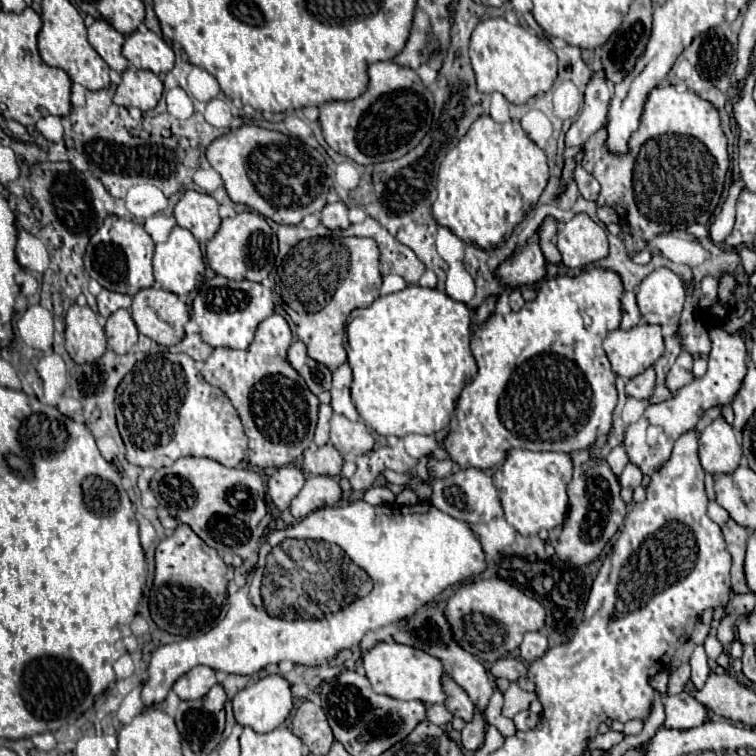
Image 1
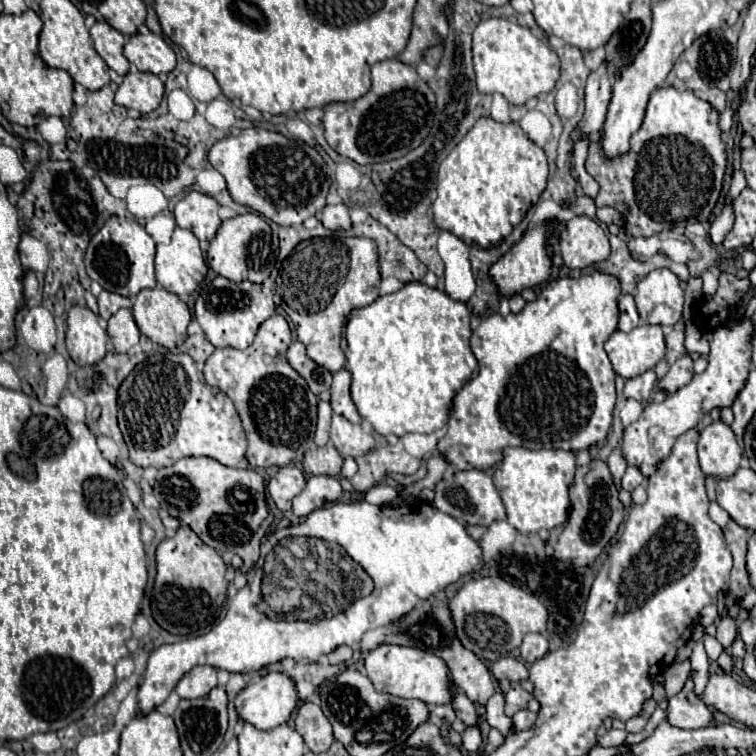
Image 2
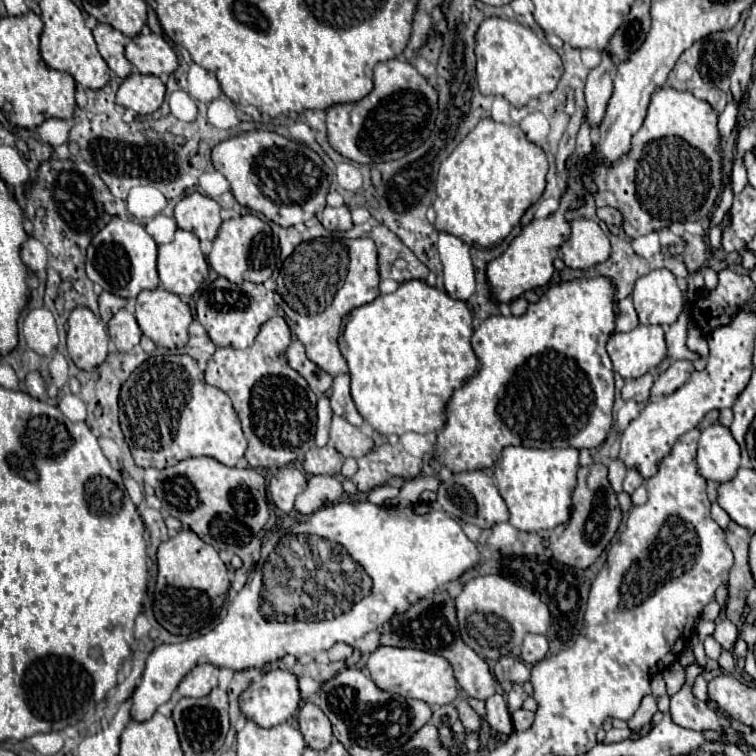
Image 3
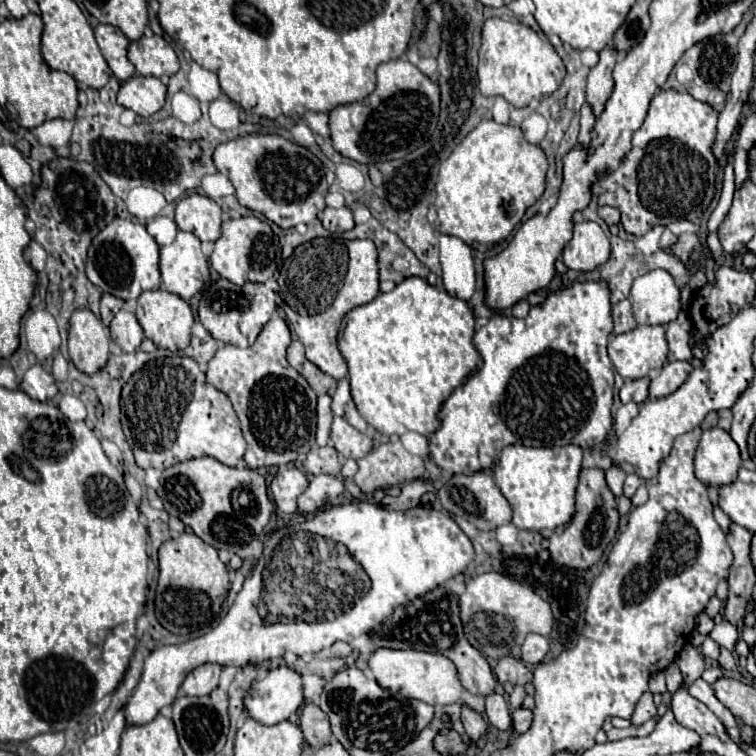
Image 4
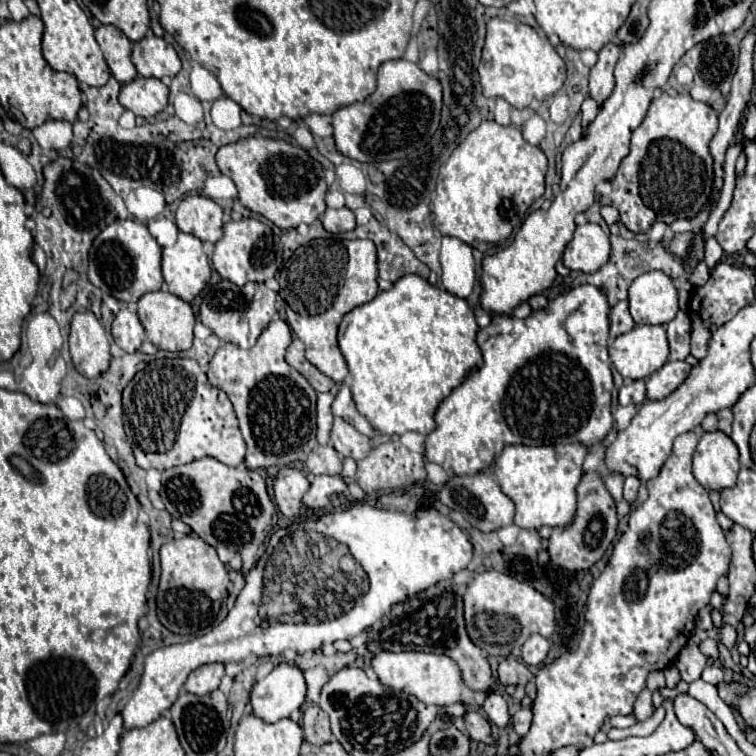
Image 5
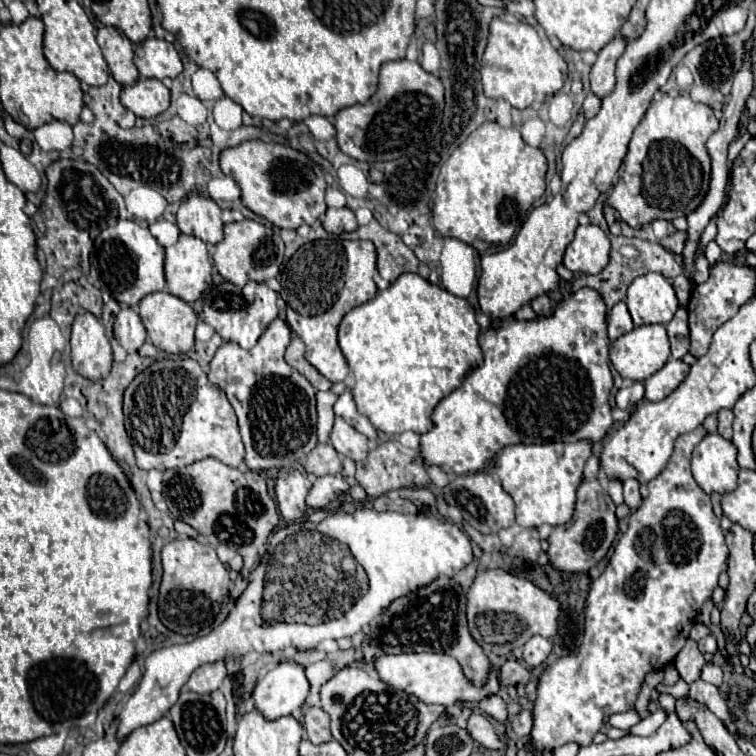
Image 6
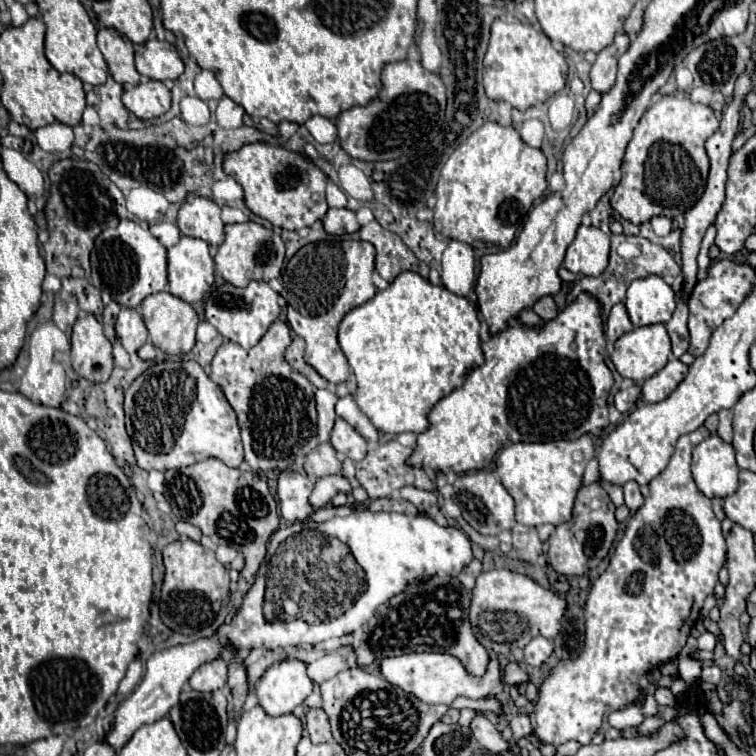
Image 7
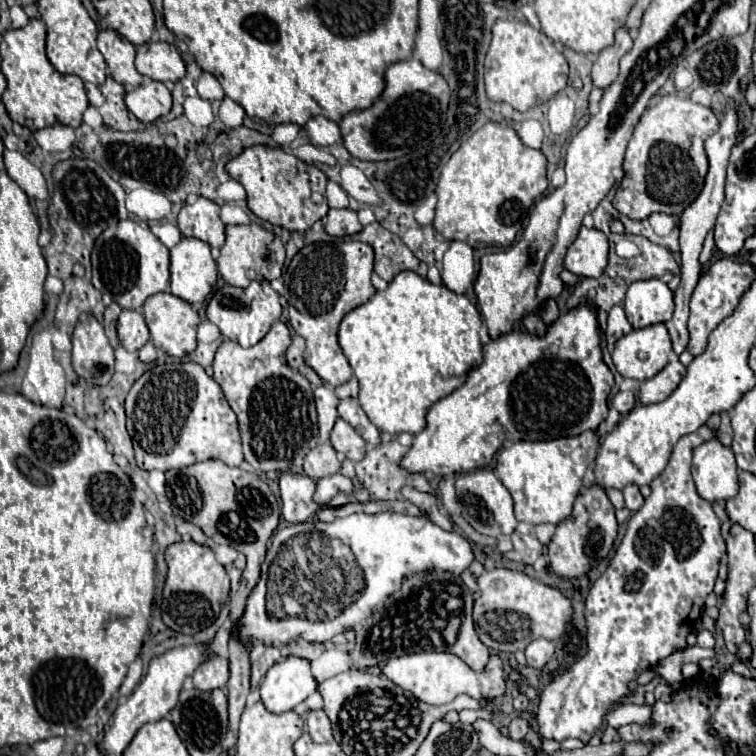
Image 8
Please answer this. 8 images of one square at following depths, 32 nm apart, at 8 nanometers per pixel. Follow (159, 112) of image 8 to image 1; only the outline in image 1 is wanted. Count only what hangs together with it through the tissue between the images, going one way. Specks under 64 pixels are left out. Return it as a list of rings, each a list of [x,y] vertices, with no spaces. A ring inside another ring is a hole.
[[[126,68],[122,74],[122,82],[116,88],[114,104],[130,108],[136,106],[142,112],[152,110],[162,96],[162,80],[150,70]]]

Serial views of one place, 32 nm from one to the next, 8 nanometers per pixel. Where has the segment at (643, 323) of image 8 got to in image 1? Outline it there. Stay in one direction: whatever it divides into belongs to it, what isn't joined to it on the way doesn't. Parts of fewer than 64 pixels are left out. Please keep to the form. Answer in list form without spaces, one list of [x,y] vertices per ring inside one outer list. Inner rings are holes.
[[[658,268],[640,284],[636,300],[648,324],[676,324],[686,300],[686,288],[670,268]]]

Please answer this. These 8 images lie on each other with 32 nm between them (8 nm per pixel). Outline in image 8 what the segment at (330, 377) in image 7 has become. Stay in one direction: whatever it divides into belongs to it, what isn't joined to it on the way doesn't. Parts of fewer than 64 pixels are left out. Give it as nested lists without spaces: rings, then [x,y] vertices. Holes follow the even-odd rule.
[[[338,240],[338,242],[318,242],[318,244],[308,244],[304,246],[288,264],[286,274],[284,274],[284,284],[290,290],[290,304],[306,318],[308,322],[308,330],[298,330],[302,334],[302,338],[306,340],[306,352],[304,352],[304,360],[308,366],[312,366],[316,370],[316,374],[330,386],[336,388],[344,382],[350,380],[352,376],[352,368],[342,352],[342,348],[338,346],[338,326],[340,320],[354,308],[358,308],[360,304],[368,302],[372,298],[372,294],[376,292],[370,276],[372,276],[372,264],[374,264],[374,252],[372,246],[368,246],[366,242],[356,242],[356,240]]]

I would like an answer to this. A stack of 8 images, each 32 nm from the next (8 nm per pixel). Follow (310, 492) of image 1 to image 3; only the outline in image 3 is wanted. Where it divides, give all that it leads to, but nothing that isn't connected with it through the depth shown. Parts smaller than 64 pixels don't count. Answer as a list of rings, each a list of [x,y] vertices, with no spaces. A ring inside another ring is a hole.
[[[312,476],[308,480],[306,490],[296,498],[294,510],[302,516],[308,516],[316,512],[316,508],[322,508],[324,504],[332,504],[340,500],[342,494],[344,490],[336,476]]]

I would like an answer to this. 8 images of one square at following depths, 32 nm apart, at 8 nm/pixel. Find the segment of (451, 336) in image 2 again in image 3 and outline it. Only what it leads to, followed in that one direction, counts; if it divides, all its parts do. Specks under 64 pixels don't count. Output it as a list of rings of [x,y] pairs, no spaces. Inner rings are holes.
[[[410,280],[400,284],[400,288],[392,294],[380,294],[374,302],[354,308],[346,320],[344,320],[344,334],[340,336],[340,350],[348,362],[348,372],[352,378],[352,400],[360,412],[360,416],[380,434],[388,436],[388,434],[396,434],[402,436],[406,432],[418,432],[418,434],[430,434],[430,432],[438,432],[444,428],[446,424],[446,404],[450,400],[450,396],[454,394],[454,390],[458,390],[470,376],[474,376],[474,372],[478,370],[478,358],[472,352],[470,346],[470,336],[472,336],[472,314],[466,306],[466,302],[462,300],[454,300],[450,298],[444,290],[432,288],[428,284],[424,284],[422,280]]]

